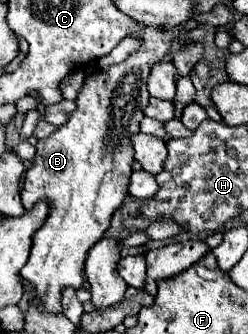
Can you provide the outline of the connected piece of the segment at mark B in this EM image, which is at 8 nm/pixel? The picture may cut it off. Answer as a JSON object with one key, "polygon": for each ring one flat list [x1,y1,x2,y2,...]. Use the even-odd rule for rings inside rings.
{"polygon":[[189,19,173,29,145,25,139,33,131,35,141,41,139,51,131,53,119,65,109,65,89,75,75,97,77,109,69,115,67,123,35,145,37,153,33,167,25,173,21,201,25,209,31,209,39,199,45,199,49,203,49,215,33,235,29,263,21,269,21,277,35,287,35,297,41,299,45,311,61,313,59,295,63,287,81,289,89,249,109,229,113,211,127,195,133,163,129,137,139,133,143,109,149,103,145,85,151,67,167,55,171,41,183,29,191,31,195,27,197,23]]}

